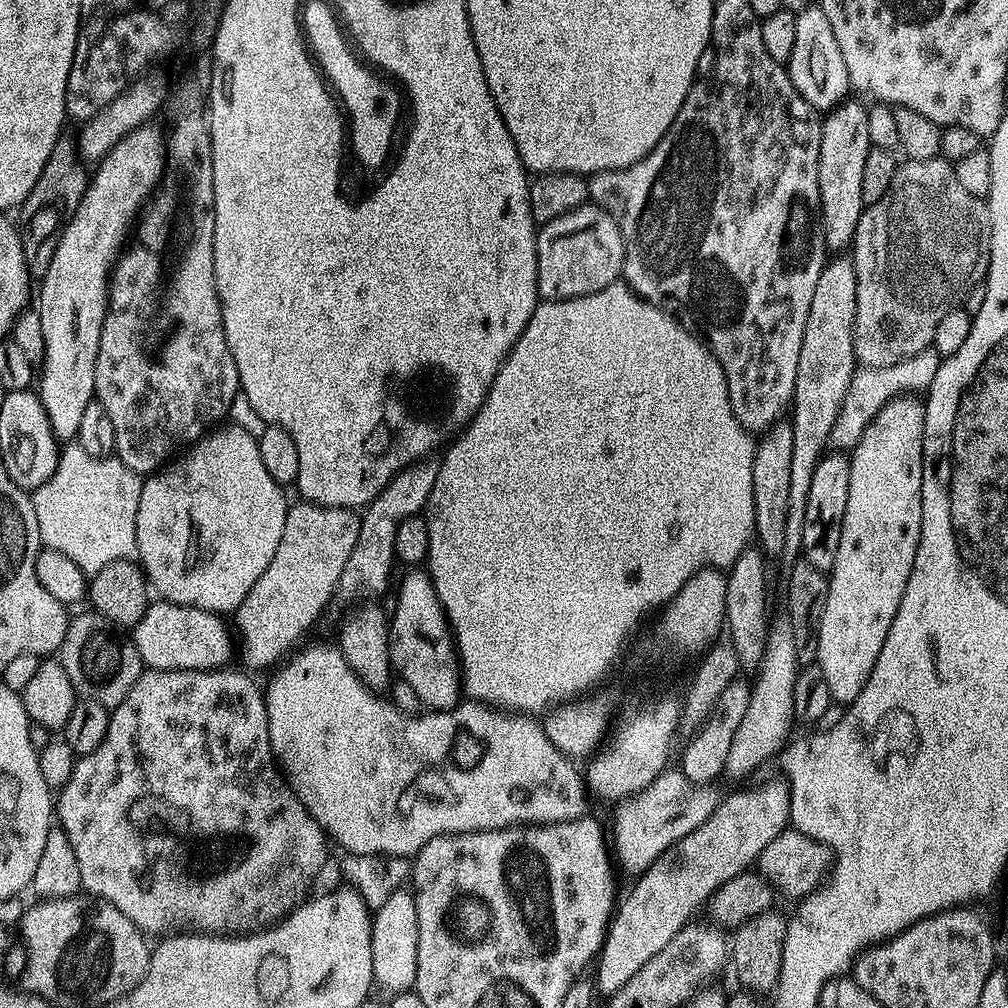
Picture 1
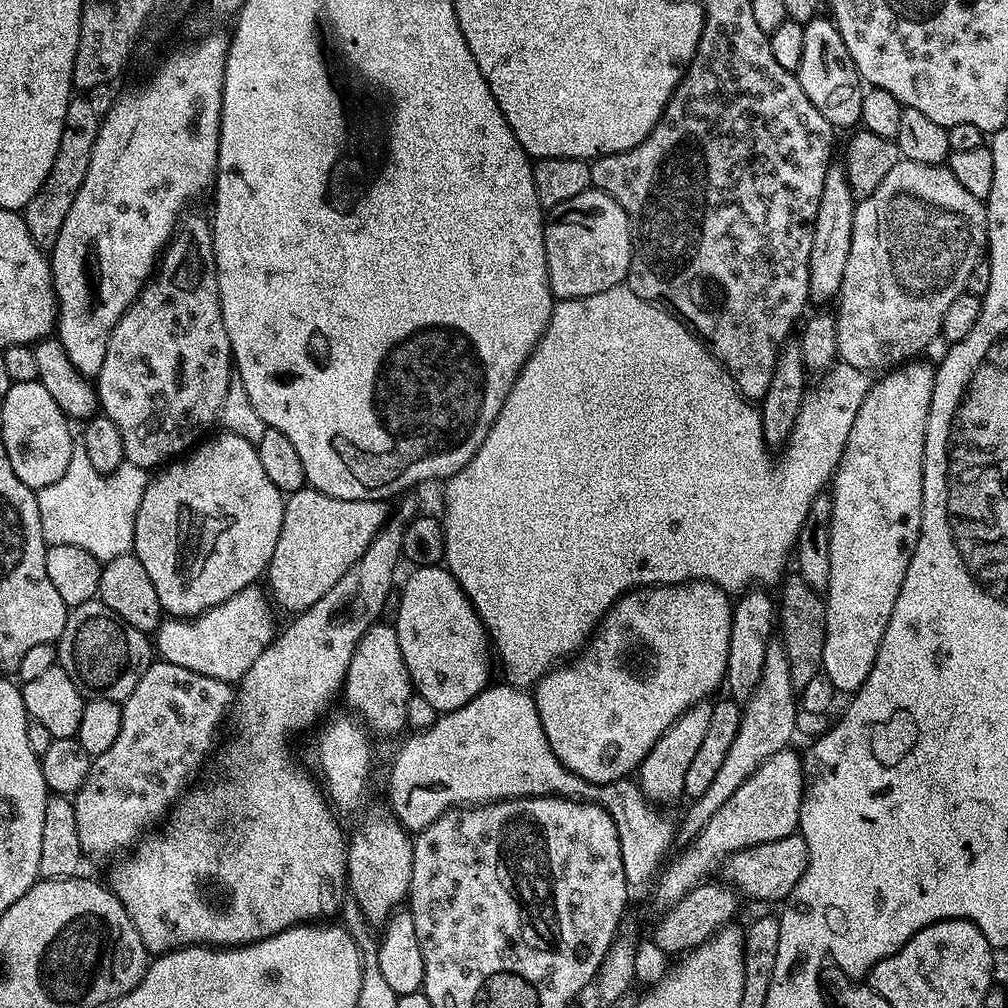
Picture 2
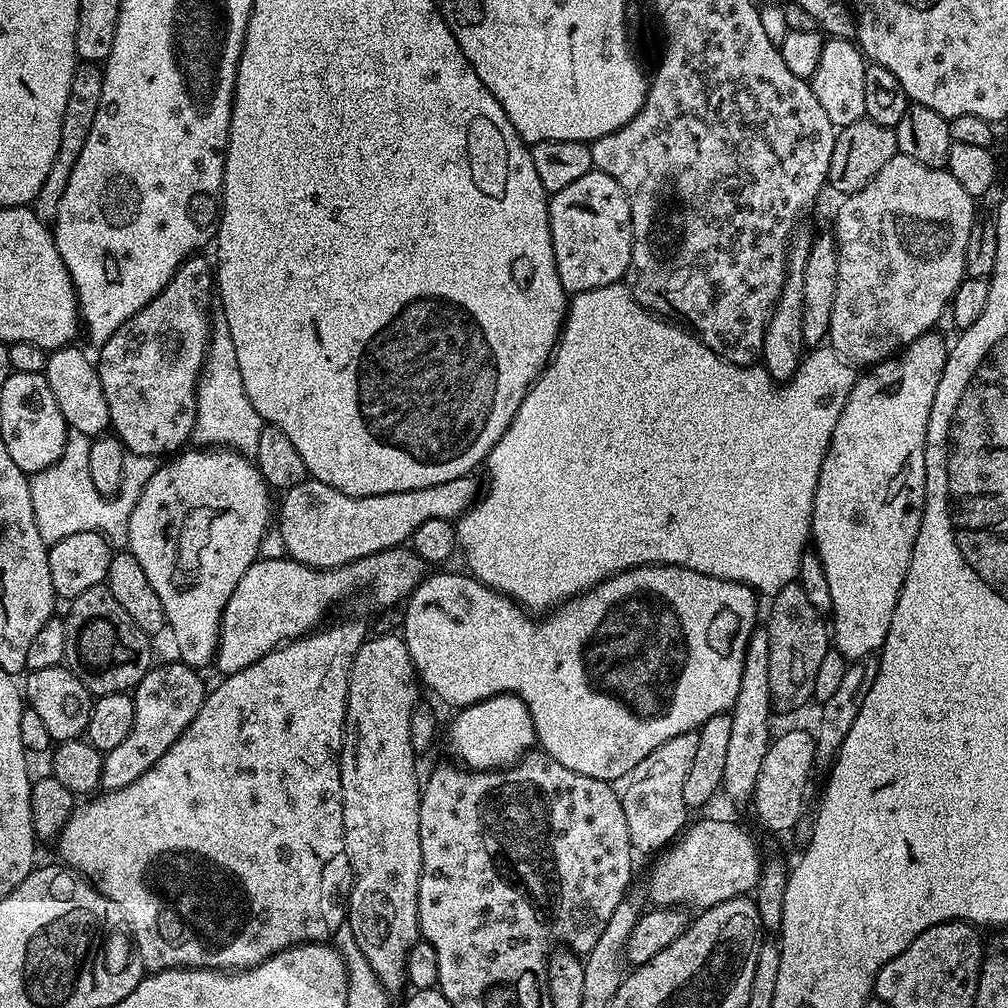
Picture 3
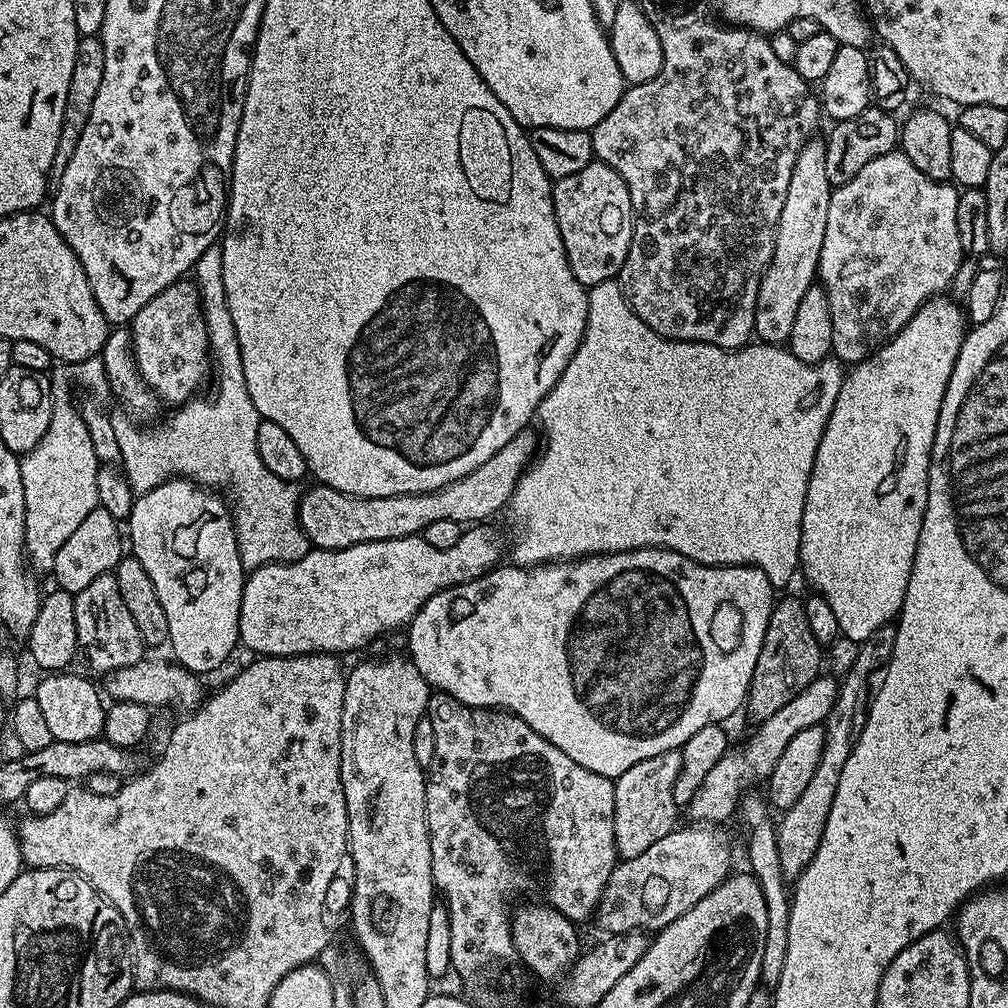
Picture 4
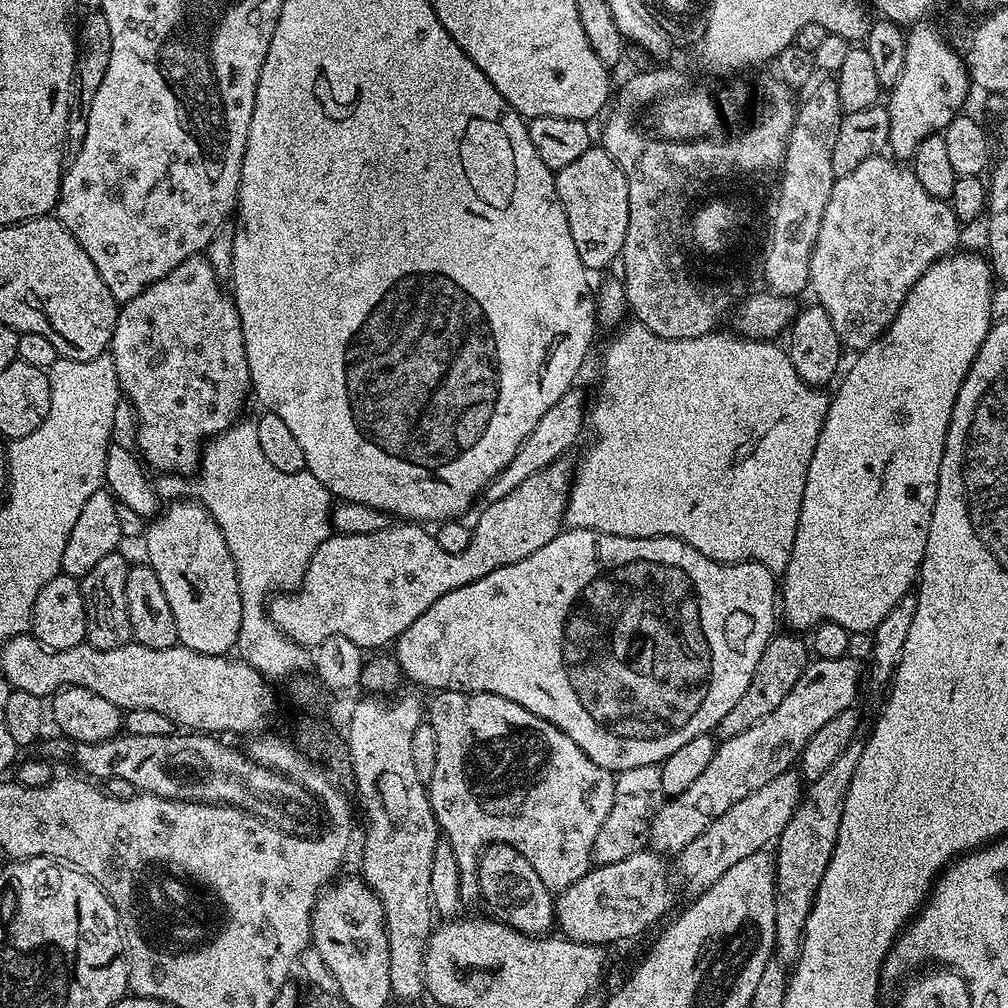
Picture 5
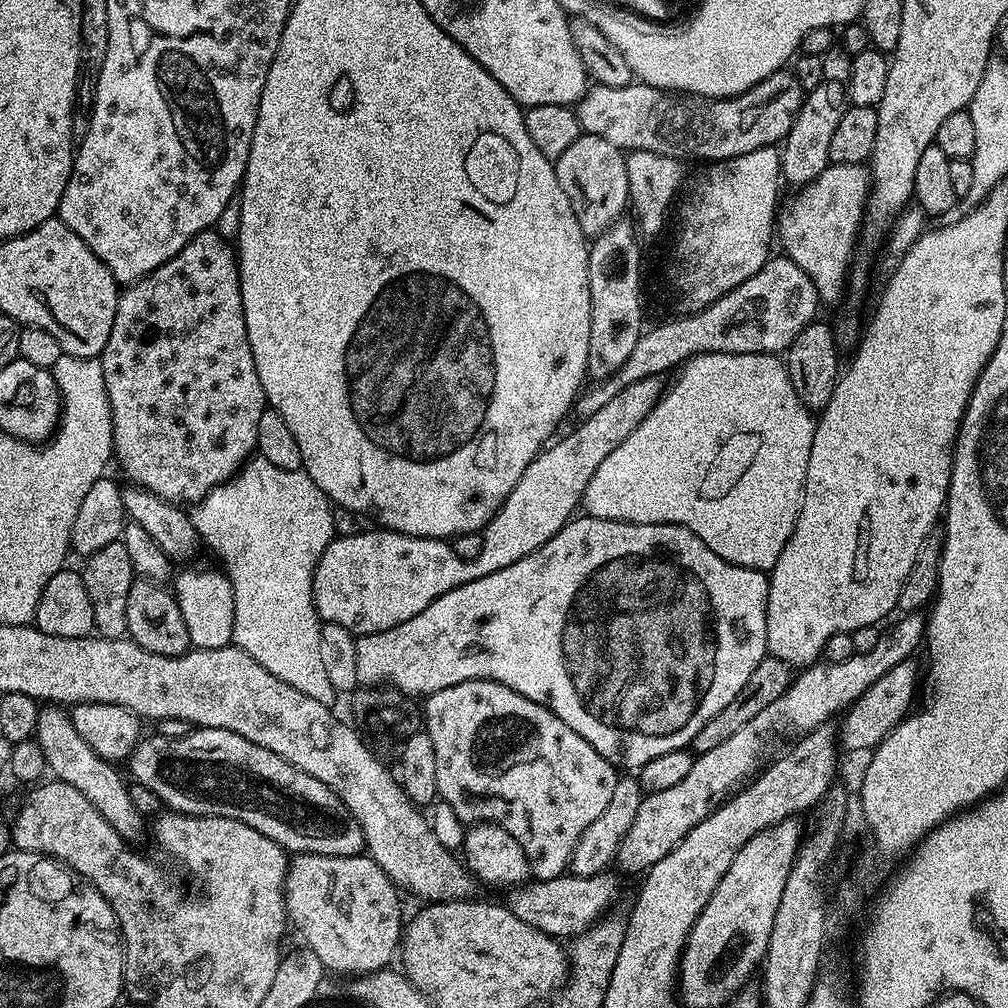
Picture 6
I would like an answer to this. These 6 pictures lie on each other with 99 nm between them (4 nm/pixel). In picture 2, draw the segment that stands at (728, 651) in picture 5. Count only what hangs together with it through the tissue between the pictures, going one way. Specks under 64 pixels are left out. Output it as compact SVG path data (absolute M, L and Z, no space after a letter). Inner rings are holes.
M447 567L412 570L404 589L400 592L400 605L396 608L394 627L398 634L398 646L402 646L402 658L412 679L415 695L426 698L426 702L434 706L437 714L453 712L466 706L466 702L475 698L483 688L489 687L488 675L492 672L492 664L494 668L494 660L490 655L488 634L480 622L480 615L474 610L462 586ZM688 580L685 584L658 584L645 588L633 588L625 596L619 596L612 609L604 615L595 632L590 637L590 643L579 654L573 655L567 662L553 667L541 680L534 685L534 695L538 714L542 718L542 730L546 730L546 738L554 750L554 754L574 774L578 774L591 784L609 784L615 780L631 777L639 769L640 764L650 754L654 742L662 738L665 730L677 720L682 713L696 704L707 701L708 695L716 687L725 683L726 660L730 650L730 626L732 625L733 601L729 593L722 591L716 584L708 580Z

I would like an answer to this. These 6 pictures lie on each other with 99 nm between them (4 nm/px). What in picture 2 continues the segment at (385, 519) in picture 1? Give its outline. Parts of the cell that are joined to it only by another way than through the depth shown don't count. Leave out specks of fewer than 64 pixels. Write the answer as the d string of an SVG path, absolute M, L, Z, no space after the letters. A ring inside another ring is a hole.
M412 500L399 501L400 509L391 513L387 524L382 526L380 533L366 546L366 554L314 602L304 612L291 617L292 625L284 633L273 635L272 641L258 654L254 666L246 670L246 674L238 682L238 687L234 692L234 699L230 709L230 724L236 727L236 738L230 743L224 754L224 774L227 780L220 780L212 789L209 790L208 796L204 792L189 791L171 809L167 817L166 824L168 828L161 827L157 836L148 834L135 845L133 854L129 860L124 860L120 864L120 872L116 872L110 881L110 887L115 892L116 897L122 902L126 914L134 922L138 934L142 938L145 948L152 954L163 954L173 952L176 948L190 948L193 946L215 946L218 948L238 948L246 944L253 944L259 940L270 938L274 934L284 932L288 928L294 928L297 924L305 922L320 922L325 918L332 918L341 911L342 901L346 896L346 877L348 874L348 865L346 860L346 832L340 829L340 824L336 821L337 813L334 811L332 804L329 803L327 795L322 791L321 785L311 780L298 765L292 761L292 756L288 753L288 732L300 732L303 728L308 728L332 703L335 702L336 696L341 695L346 670L350 666L350 658L354 646L358 646L358 638L370 630L370 626L381 619L380 611L384 608L384 603L388 600L388 595L392 592L392 575L396 572L396 567L402 564L404 551L402 550L402 538L404 537L404 528L408 521L417 515L418 508Z

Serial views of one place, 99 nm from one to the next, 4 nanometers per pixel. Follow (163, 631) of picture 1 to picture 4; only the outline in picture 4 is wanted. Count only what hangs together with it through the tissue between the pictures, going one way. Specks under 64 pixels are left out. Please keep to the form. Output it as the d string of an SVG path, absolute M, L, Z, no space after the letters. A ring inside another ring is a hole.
M481 522L475 526L464 528L462 538L450 550L437 550L430 546L430 542L424 540L423 535L407 536L406 538L390 538L382 542L362 542L342 550L326 550L325 548L312 548L302 558L291 560L289 564L267 564L261 568L253 568L247 573L244 589L242 590L242 606L240 607L240 644L248 647L250 651L256 652L257 657L261 656L306 656L310 652L322 652L325 654L341 654L340 652L352 652L355 648L367 649L371 640L383 634L383 632L394 632L403 629L412 623L412 619L426 606L434 594L438 594L447 588L453 588L459 584L465 584L471 580L476 580L491 572L493 568L501 563L500 555L505 555L506 540L500 537L500 532L488 522Z

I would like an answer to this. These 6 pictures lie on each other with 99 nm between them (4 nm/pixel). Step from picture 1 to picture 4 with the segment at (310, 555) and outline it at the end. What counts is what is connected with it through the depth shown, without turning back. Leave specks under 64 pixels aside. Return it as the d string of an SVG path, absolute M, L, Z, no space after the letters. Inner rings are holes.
M525 430L514 434L494 458L486 458L478 470L470 470L462 478L444 488L418 494L398 494L386 498L362 498L342 494L342 490L317 483L300 497L300 525L312 548L342 550L362 542L382 542L390 538L406 538L423 533L426 526L450 518L461 526L475 526L491 521L495 512L503 513L522 474L538 455L538 436Z

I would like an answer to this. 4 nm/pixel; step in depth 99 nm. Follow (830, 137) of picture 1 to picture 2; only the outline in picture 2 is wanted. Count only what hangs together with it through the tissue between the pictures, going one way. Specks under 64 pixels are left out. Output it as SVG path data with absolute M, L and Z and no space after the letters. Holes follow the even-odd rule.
M843 167L828 168L826 182L822 182L822 202L818 202L818 218L814 218L814 242L810 242L808 298L813 305L828 306L828 303L831 305L839 297L842 274L846 274L846 261L850 258L850 238L854 230L857 203Z

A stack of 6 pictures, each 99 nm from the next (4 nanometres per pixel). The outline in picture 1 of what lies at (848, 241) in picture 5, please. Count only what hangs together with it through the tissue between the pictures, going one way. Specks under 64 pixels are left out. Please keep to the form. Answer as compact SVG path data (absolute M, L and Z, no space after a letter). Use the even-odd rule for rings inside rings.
M943 158L934 160L909 160L905 159L897 167L894 174L894 182L890 182L890 190L878 198L878 202L867 205L858 222L858 230L854 234L850 245L850 259L854 266L854 274L858 282L858 294L856 295L856 325L854 326L854 350L857 361L865 368L881 368L882 366L894 366L922 350L926 350L932 344L938 322L950 309L957 307L968 296L968 291L976 284L981 283L988 275L988 263L990 262L990 218L988 217L987 203L974 194L969 194L954 178L952 164Z

